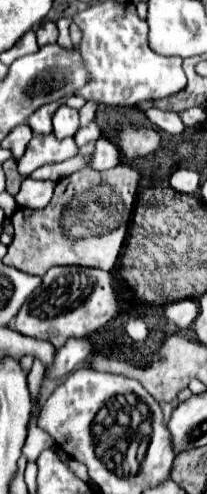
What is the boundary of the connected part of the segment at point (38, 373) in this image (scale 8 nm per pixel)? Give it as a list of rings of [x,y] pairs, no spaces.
[[[34,359],[34,365],[30,369],[30,375],[28,375],[28,387],[30,387],[30,393],[36,397],[38,391],[40,391],[40,383],[44,379],[44,365],[40,359]]]

